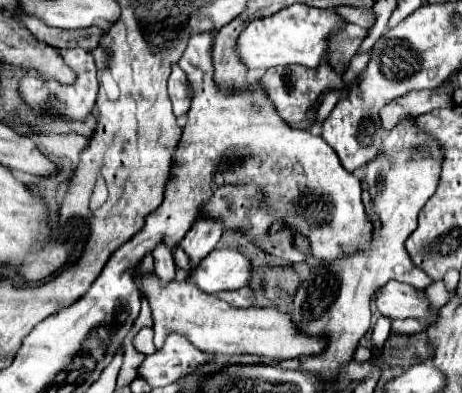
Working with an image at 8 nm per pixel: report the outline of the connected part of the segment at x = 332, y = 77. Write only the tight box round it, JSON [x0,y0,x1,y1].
[262,64,346,130]

